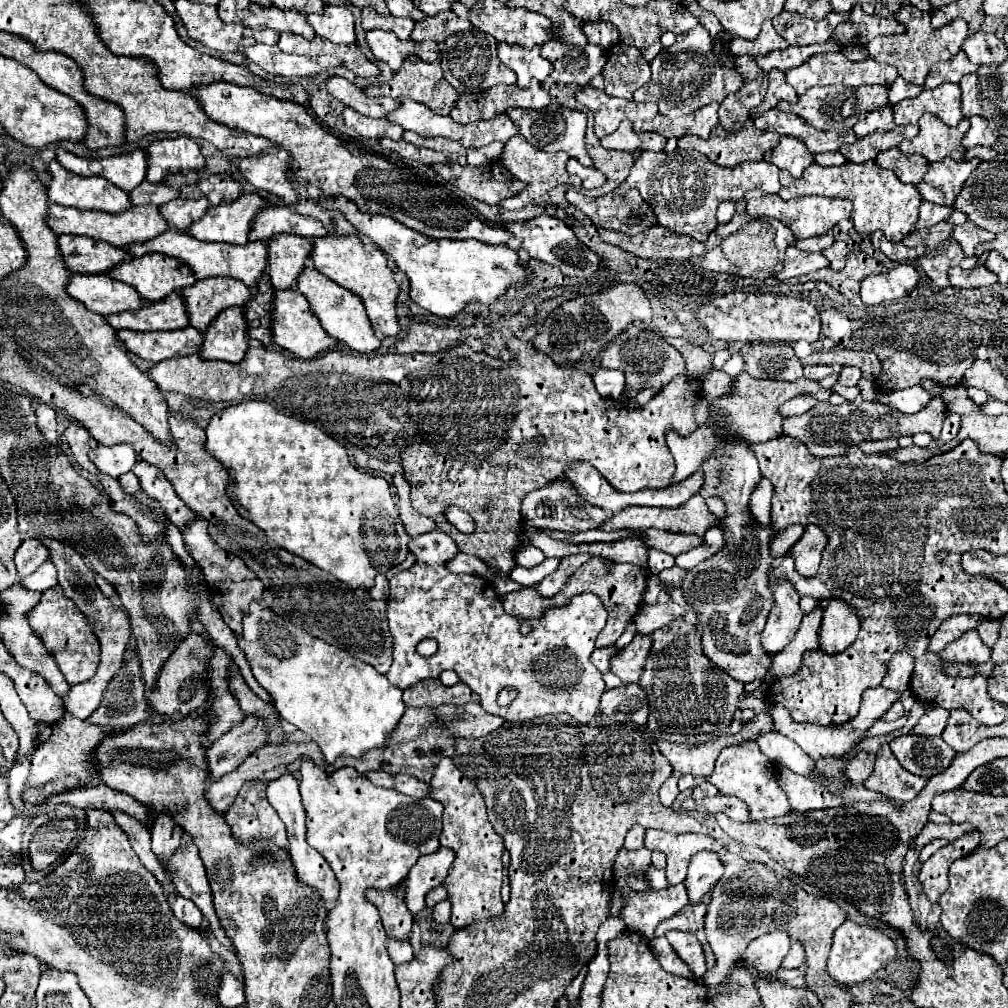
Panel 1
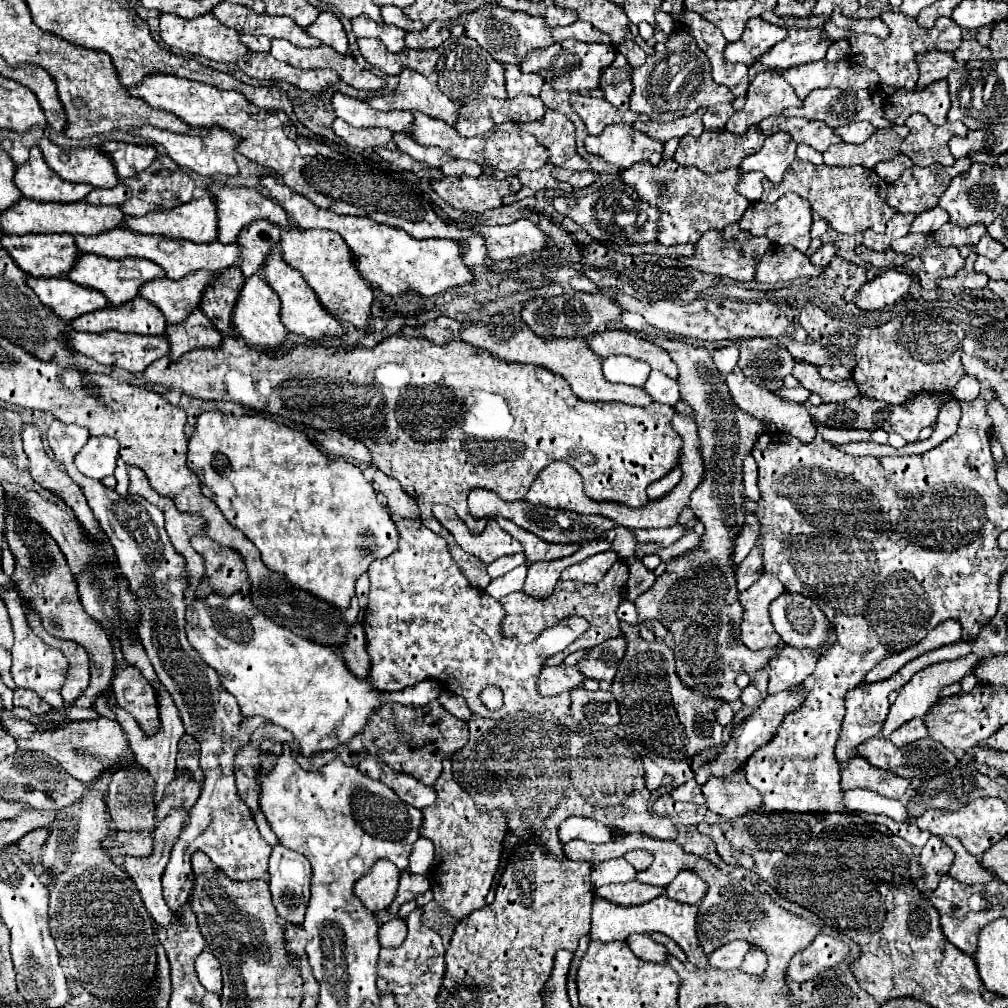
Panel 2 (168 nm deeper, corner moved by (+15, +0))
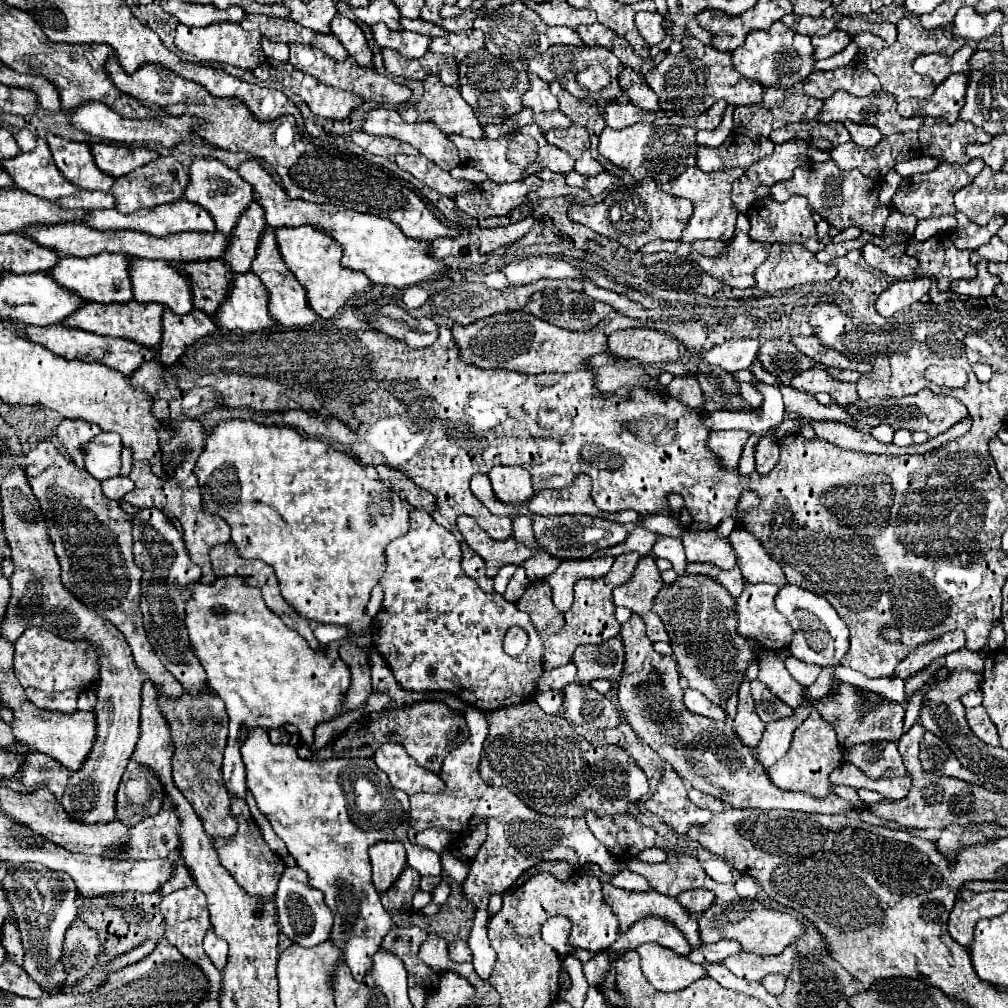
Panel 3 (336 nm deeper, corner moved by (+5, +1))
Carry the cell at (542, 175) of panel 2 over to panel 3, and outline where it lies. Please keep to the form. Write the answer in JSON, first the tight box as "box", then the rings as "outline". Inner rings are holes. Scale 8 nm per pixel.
{"box":[537,170,575,196],"outline":[[[543,170],[537,173],[537,176],[544,180],[542,188],[538,190],[538,196],[564,196],[564,194],[575,194],[572,193],[572,188],[564,182],[564,174]]]}

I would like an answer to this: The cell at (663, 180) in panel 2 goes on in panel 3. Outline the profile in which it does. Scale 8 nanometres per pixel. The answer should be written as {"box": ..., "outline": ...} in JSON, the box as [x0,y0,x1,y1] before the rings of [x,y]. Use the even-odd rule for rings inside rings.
{"box":[658,168,744,242],"outline":[[[688,168],[674,180],[666,184],[658,184],[666,194],[670,196],[680,196],[688,198],[694,204],[694,212],[686,222],[686,228],[682,232],[682,242],[694,242],[694,240],[722,240],[728,242],[734,236],[734,226],[736,226],[736,216],[738,210],[734,210],[732,202],[732,182],[744,174],[742,168],[732,168],[732,170],[720,170],[720,172],[702,172],[698,168]]]}

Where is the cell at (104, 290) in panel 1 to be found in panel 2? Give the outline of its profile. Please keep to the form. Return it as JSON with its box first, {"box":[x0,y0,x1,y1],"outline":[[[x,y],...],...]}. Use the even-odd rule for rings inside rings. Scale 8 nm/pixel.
{"box":[26,277,108,323],"outline":[[[28,277],[26,285],[32,291],[36,291],[40,303],[48,307],[54,315],[58,315],[60,321],[64,323],[108,305],[104,295],[92,289],[84,289],[66,277],[56,277],[56,279]]]}

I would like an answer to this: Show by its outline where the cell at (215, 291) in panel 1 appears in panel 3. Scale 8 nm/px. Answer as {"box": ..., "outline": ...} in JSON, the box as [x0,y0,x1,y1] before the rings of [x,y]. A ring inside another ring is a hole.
{"box":[130,258,192,314],"outline":[[[134,258],[130,276],[134,298],[138,302],[158,302],[170,308],[174,314],[192,312],[192,282],[170,262]]]}

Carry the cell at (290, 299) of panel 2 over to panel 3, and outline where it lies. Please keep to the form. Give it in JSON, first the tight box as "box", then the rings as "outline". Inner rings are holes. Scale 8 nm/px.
{"box":[252,226,318,328],"outline":[[[268,226],[264,230],[264,234],[262,234],[262,242],[260,242],[252,272],[260,276],[260,280],[264,282],[264,286],[266,286],[266,290],[270,294],[270,314],[272,314],[272,318],[276,318],[278,324],[282,324],[286,328],[306,328],[306,326],[312,326],[318,320],[318,314],[310,308],[306,290],[294,278],[294,274],[286,268],[286,264],[284,264],[284,260],[280,256],[276,234],[274,234],[272,226]]]}

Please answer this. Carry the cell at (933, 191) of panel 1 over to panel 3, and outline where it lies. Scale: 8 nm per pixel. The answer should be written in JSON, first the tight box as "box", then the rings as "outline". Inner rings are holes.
{"box":[892,160,984,218],"outline":[[[970,160],[968,164],[942,164],[926,174],[914,174],[910,178],[904,178],[892,196],[892,208],[896,208],[902,214],[912,214],[916,218],[928,218],[928,216],[942,216],[942,214],[954,214],[954,194],[972,182],[972,178],[978,176],[978,172],[984,168],[982,160]]]}

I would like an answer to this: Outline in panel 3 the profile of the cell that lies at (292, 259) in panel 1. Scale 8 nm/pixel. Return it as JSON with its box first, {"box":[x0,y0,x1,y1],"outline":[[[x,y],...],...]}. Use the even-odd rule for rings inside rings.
{"box":[226,204,268,274],"outline":[[[260,204],[250,206],[246,214],[242,214],[234,234],[230,236],[230,254],[226,254],[226,264],[232,266],[234,272],[246,274],[252,270],[252,262],[256,258],[256,250],[262,238],[262,232],[268,228],[264,218],[264,208]]]}

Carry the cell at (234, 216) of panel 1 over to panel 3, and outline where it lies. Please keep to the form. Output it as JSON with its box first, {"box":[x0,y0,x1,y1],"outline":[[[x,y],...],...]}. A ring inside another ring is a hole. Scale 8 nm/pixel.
{"box":[86,200,216,236],"outline":[[[178,200],[156,208],[138,210],[134,214],[120,214],[118,210],[94,210],[90,218],[86,218],[86,224],[98,230],[136,230],[136,232],[146,232],[150,236],[168,236],[168,234],[180,234],[180,232],[216,232],[210,212],[188,200]]]}

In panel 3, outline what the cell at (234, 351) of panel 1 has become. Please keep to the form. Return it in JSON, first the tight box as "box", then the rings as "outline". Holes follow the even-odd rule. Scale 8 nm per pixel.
{"box":[158,308,216,364],"outline":[[[166,308],[162,314],[162,342],[158,348],[158,360],[162,364],[174,364],[190,344],[198,338],[214,334],[216,328],[216,322],[202,310],[176,316]]]}

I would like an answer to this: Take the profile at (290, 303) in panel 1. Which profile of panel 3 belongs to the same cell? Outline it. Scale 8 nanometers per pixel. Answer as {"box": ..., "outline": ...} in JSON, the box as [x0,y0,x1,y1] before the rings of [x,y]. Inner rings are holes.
{"box":[214,272,276,332],"outline":[[[254,272],[238,274],[234,278],[230,298],[226,298],[222,310],[214,316],[214,322],[230,332],[236,328],[244,332],[272,328],[276,320],[270,316],[268,302],[268,290]]]}

